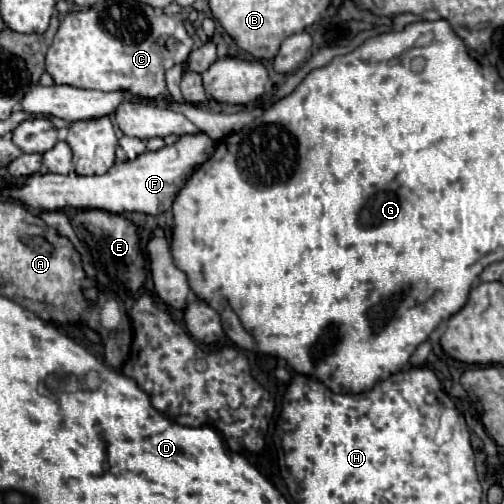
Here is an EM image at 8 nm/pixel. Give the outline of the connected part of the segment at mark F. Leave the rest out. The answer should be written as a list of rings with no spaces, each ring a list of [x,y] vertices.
[[[206,132],[184,134],[170,146],[164,146],[154,152],[144,152],[140,158],[116,162],[102,176],[78,176],[70,172],[68,176],[58,174],[32,174],[24,186],[12,186],[2,190],[2,194],[20,200],[22,204],[34,210],[60,210],[64,206],[74,206],[78,210],[106,210],[106,212],[142,212],[142,214],[162,214],[166,212],[178,190],[184,186],[186,178],[204,164],[216,150],[216,142]]]

